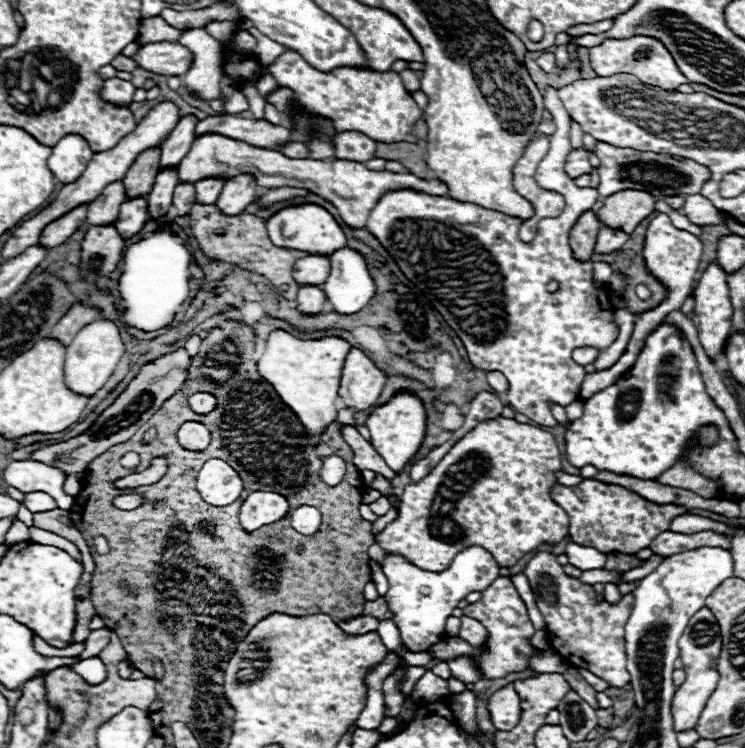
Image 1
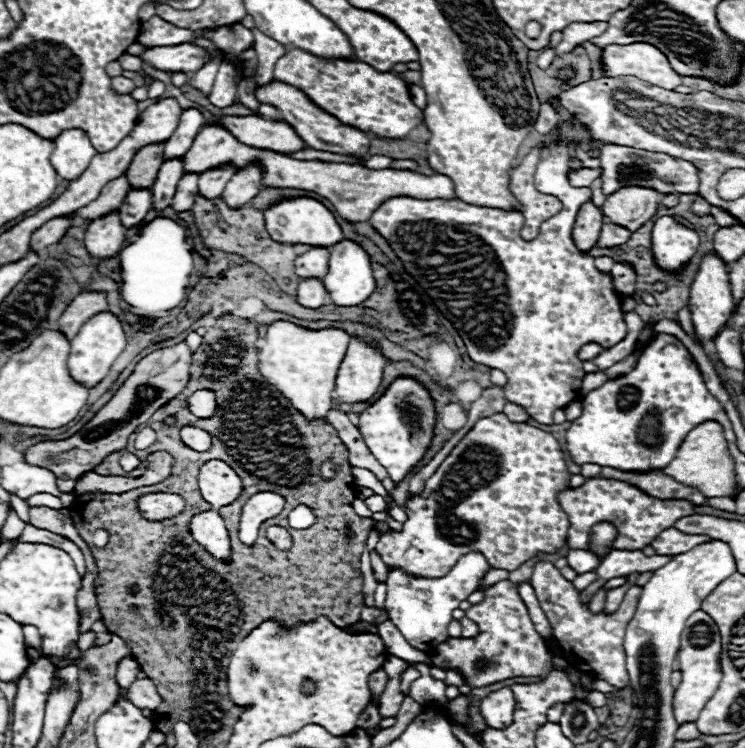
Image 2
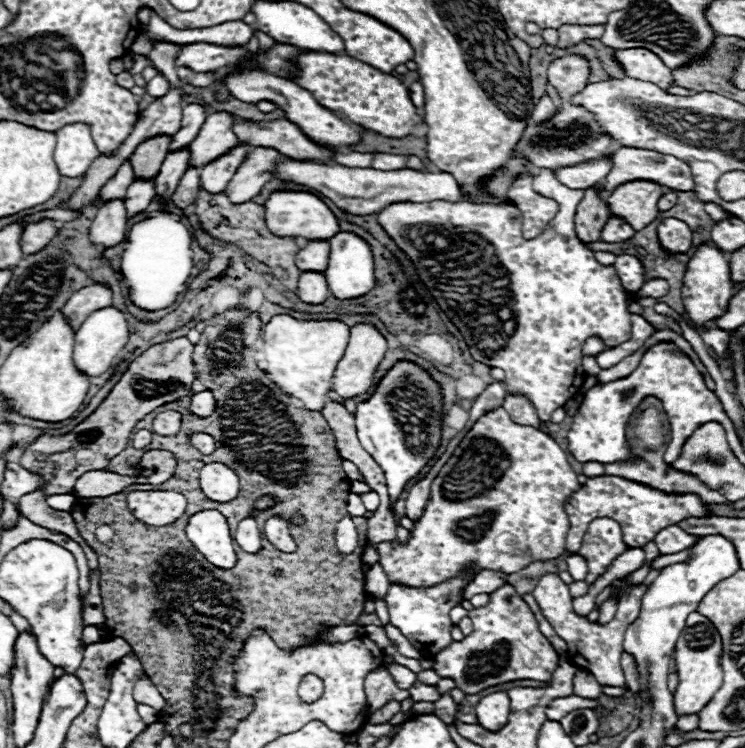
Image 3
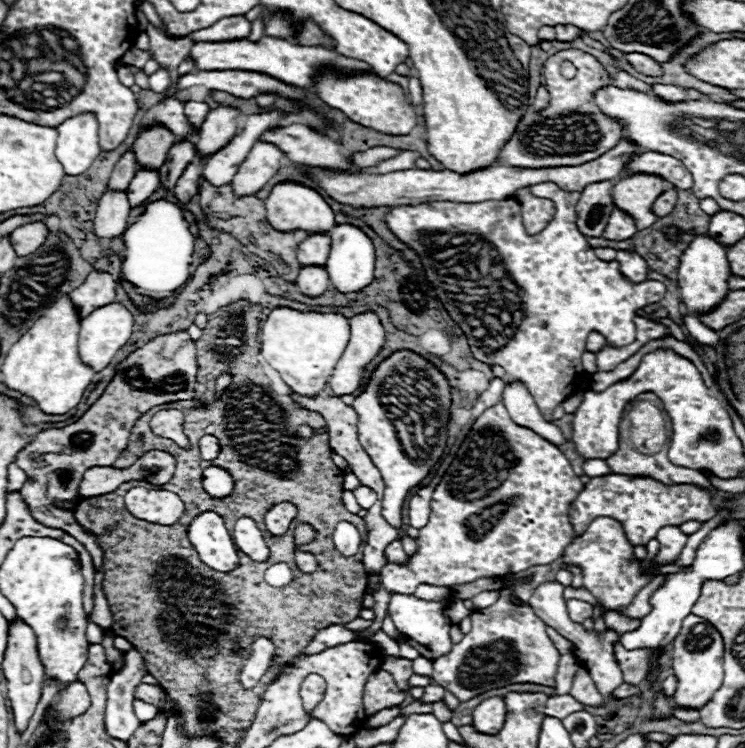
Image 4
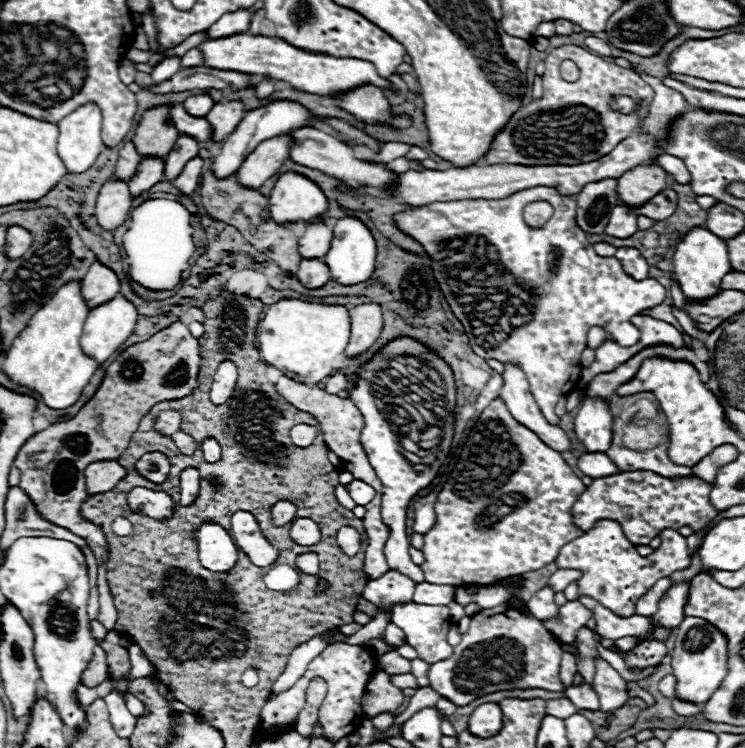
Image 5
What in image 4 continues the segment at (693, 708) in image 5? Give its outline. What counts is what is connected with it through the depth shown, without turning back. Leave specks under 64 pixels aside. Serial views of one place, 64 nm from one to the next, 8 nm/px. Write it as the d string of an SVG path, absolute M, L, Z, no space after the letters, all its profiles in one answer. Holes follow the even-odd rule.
M674 706L674 716L684 722L696 722L698 720L698 708L680 708Z

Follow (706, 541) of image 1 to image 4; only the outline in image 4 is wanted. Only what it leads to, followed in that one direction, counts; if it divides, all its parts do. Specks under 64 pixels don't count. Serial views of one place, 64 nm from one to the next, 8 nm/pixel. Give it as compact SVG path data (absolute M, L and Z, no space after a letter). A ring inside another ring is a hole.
M666 526L658 532L658 542L660 542L660 550L654 558L654 568L672 564L676 560L676 556L682 552L684 544L686 544L688 536L678 528L678 526Z

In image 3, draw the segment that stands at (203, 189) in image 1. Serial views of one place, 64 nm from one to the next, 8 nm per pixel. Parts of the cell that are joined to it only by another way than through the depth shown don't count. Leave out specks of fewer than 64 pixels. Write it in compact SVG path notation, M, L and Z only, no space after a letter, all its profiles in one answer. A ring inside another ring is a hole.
M238 142L238 146L234 146L222 158L216 158L216 162L210 162L208 166L204 166L200 174L202 188L206 188L212 194L222 192L232 180L232 176L236 174L236 170L240 168L240 164L244 162L248 152L250 152L250 144Z

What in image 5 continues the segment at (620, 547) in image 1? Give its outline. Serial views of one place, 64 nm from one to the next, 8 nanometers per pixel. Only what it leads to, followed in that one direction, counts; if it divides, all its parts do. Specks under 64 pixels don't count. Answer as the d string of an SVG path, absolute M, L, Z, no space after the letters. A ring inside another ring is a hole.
M650 470L620 472L608 478L596 478L572 506L572 518L582 530L588 530L598 520L616 520L634 546L650 544L650 540L666 528L678 530L680 526L692 526L694 532L706 528L716 518L716 510L708 498L710 490L712 484L696 476L664 478Z

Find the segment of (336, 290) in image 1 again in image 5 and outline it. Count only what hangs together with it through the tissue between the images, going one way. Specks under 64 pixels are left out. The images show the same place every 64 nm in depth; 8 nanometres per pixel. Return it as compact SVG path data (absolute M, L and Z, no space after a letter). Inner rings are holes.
M346 216L346 218L338 218L332 230L334 230L332 246L324 256L324 262L328 264L332 278L344 286L352 286L368 280L374 272L374 262L376 262L376 240L368 230L368 226L354 216Z

